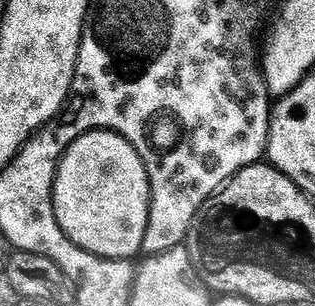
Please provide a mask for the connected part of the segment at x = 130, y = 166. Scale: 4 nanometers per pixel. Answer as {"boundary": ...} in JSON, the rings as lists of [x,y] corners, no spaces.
{"boundary":[[[82,129],[82,133],[78,137],[74,137],[72,141],[68,141],[66,149],[62,151],[62,155],[58,155],[56,159],[52,159],[52,179],[50,179],[50,185],[52,185],[54,195],[56,195],[56,213],[58,213],[58,219],[60,219],[60,229],[68,232],[68,237],[71,239],[73,245],[86,250],[93,257],[96,257],[97,260],[108,259],[108,261],[112,261],[114,259],[116,261],[118,257],[124,257],[124,255],[136,251],[136,247],[142,241],[142,237],[144,237],[144,243],[148,239],[148,225],[152,225],[152,221],[150,221],[150,193],[146,191],[148,189],[146,175],[144,175],[144,169],[142,169],[140,161],[136,161],[137,159],[138,157],[132,154],[132,149],[130,149],[128,143],[124,143],[116,135],[98,133],[94,129]]]}

